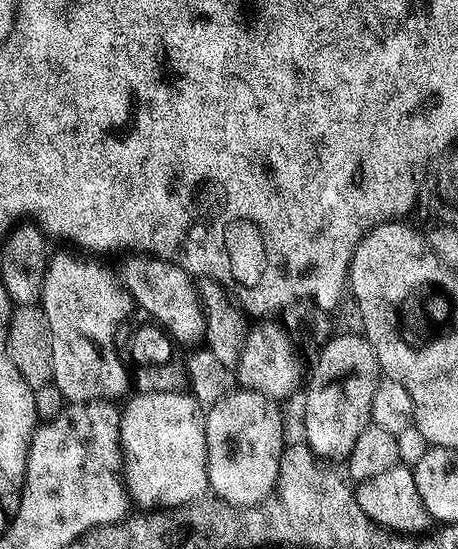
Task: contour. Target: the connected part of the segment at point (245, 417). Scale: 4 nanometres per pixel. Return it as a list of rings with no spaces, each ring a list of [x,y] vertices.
[[[236,390],[206,409],[207,483],[210,491],[226,504],[254,508],[275,491],[285,451],[279,408],[265,394]]]

